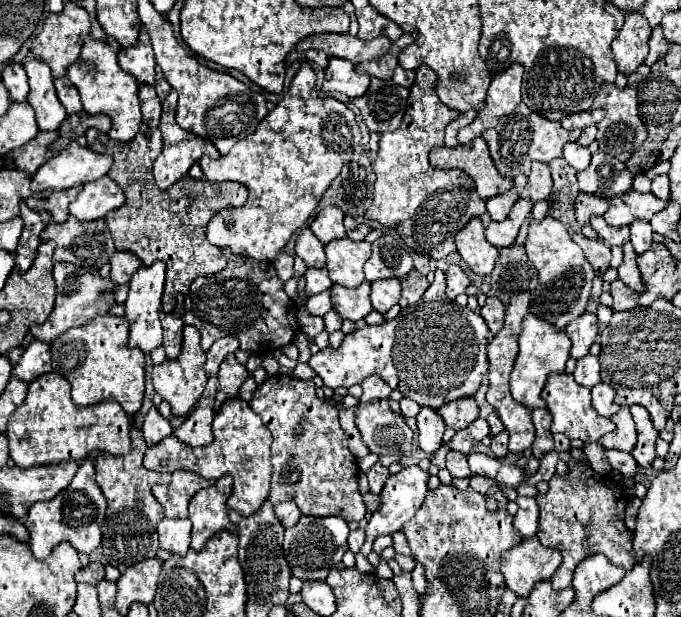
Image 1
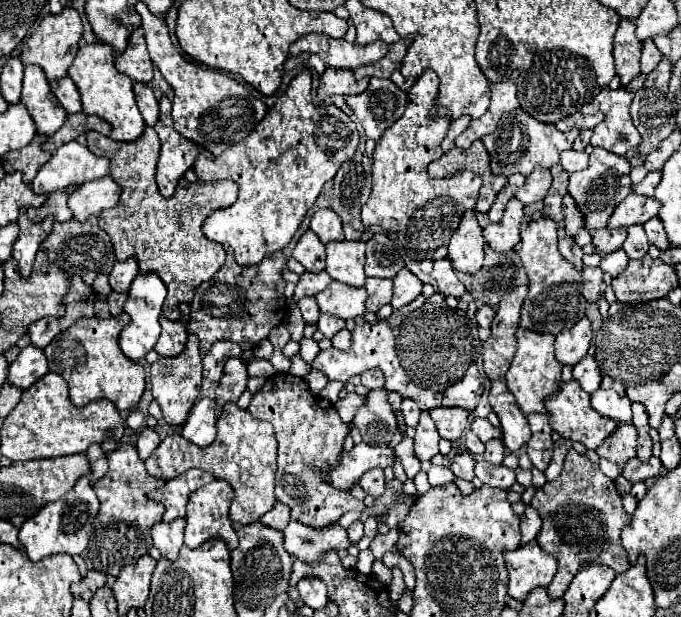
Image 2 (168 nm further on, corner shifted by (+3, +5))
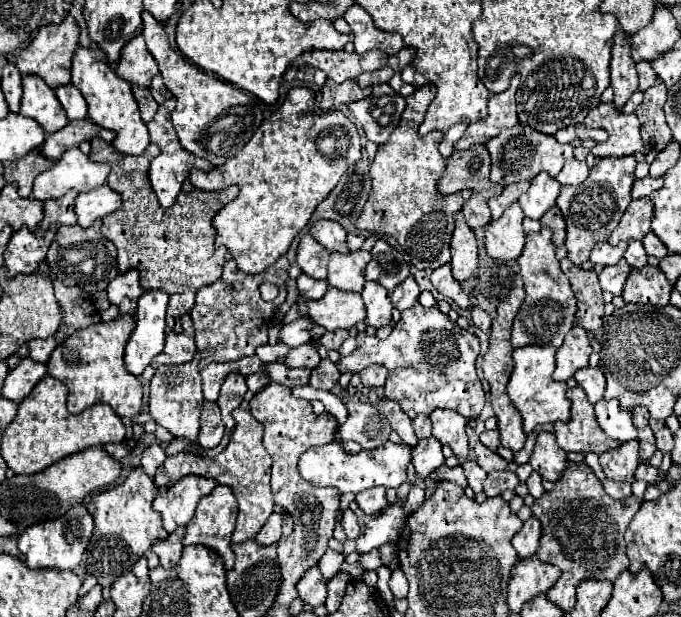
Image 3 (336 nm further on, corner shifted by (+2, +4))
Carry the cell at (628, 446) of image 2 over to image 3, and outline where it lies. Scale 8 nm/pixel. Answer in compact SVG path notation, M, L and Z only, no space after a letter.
M628 440L626 444L620 444L614 452L604 452L600 456L600 464L610 480L634 482L634 470L640 464L638 440Z

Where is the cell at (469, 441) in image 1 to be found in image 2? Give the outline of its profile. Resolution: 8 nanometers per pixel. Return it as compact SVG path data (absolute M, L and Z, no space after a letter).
M475 419L473 423L471 423L471 429L479 435L479 439L485 443L485 441L489 441L489 439L503 439L503 433L501 433L501 429L495 429L487 419Z

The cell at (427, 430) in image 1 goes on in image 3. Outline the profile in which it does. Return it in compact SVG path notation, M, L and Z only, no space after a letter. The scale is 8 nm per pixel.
M434 436L430 438L420 438L418 444L412 450L412 462L416 472L426 478L432 470L436 470L438 466L444 464L444 454L442 454L442 444L438 444L438 440L434 440Z

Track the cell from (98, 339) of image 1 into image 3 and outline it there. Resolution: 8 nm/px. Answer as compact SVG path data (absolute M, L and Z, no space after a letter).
M120 314L110 322L96 322L68 336L48 360L48 374L66 382L70 388L68 410L80 414L84 408L106 402L120 418L136 418L142 410L142 384L138 376L128 374L124 366L124 346L136 322L130 314Z

